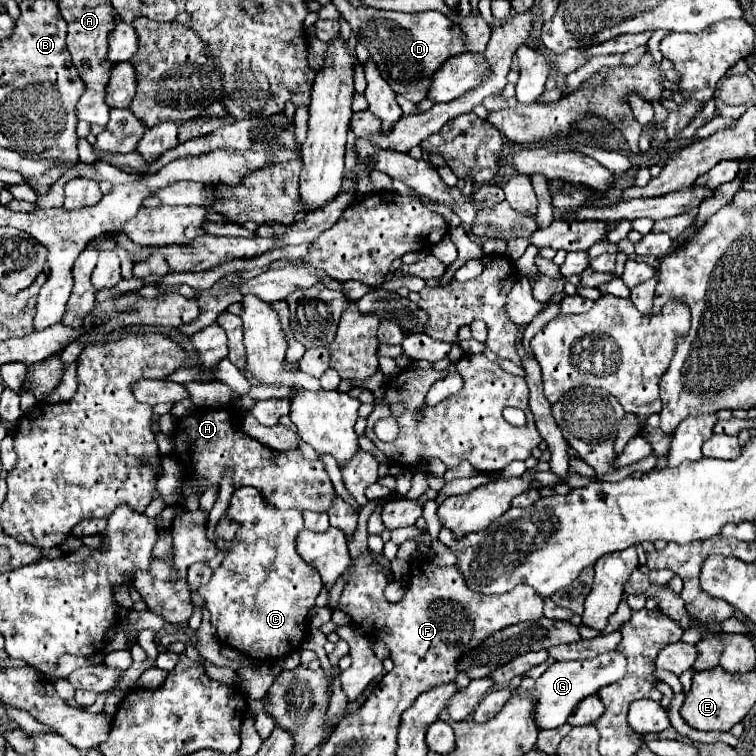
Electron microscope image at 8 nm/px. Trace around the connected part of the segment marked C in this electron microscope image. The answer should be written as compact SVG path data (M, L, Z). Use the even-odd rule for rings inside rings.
M242 487L234 491L226 515L240 523L240 529L236 531L234 541L216 539L216 547L224 549L226 557L214 571L214 577L202 585L198 593L206 599L210 623L216 627L218 639L224 643L224 647L232 647L244 655L250 655L252 659L282 659L302 647L302 641L308 635L308 609L314 607L314 601L322 591L322 579L316 569L302 561L302 557L296 553L296 537L300 529L304 529L302 513L296 509L280 511L268 505L256 489Z

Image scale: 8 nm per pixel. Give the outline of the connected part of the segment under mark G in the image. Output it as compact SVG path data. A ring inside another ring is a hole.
M616 651L598 655L594 659L586 659L586 661L558 661L554 665L550 665L536 680L531 691L536 700L534 719L538 729L540 731L556 729L556 727L564 725L568 715L574 711L574 707L584 697L594 695L594 693L598 693L600 687L622 679L624 673L626 673L626 659L620 657L620 653L616 653Z

